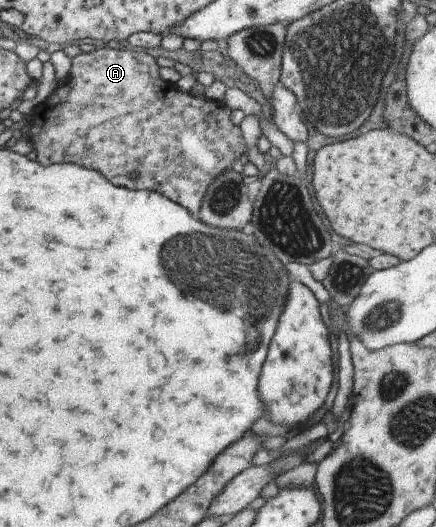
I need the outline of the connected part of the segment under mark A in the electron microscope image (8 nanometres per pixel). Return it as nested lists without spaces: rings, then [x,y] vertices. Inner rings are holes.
[[[96,46],[95,50],[90,53],[82,53],[71,58],[71,65],[68,74],[65,76],[62,84],[56,86],[46,96],[45,101],[38,107],[30,118],[29,129],[24,136],[31,142],[31,148],[36,154],[36,160],[46,166],[54,163],[72,163],[91,171],[99,172],[110,184],[115,187],[124,187],[128,190],[146,189],[171,200],[173,203],[184,207],[192,216],[196,217],[197,210],[203,194],[206,192],[208,185],[224,171],[231,168],[232,162],[238,160],[242,154],[246,155],[246,146],[242,141],[240,129],[230,121],[230,109],[219,101],[206,99],[204,96],[195,97],[189,92],[180,92],[175,83],[169,83],[162,80],[158,75],[158,65],[152,57],[142,52],[142,50],[116,50]],[[136,172],[135,179],[131,180],[130,174]]]

